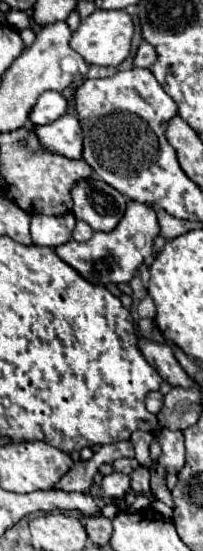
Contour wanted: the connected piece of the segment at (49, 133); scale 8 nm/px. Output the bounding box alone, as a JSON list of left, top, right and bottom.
[35,114,83,158]

